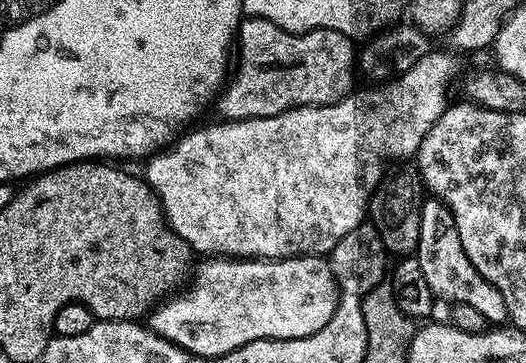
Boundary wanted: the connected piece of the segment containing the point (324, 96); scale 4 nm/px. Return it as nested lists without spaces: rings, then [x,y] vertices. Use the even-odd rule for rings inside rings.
[[[245,16],[236,28],[234,68],[214,101],[217,118],[241,121],[282,115],[307,105],[338,103],[353,92],[352,72],[358,69],[353,38],[329,29],[291,33],[270,19]]]

